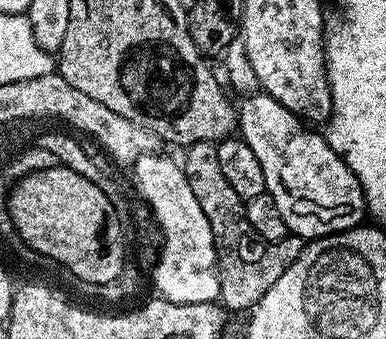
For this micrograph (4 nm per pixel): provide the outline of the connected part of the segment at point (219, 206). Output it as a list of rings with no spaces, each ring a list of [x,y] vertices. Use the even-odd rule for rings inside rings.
[[[196,142],[185,149],[186,157],[181,157],[182,173],[188,178],[188,186],[192,186],[192,194],[196,194],[196,202],[200,202],[200,210],[204,210],[204,218],[208,218],[208,226],[212,226],[214,249],[218,255],[218,291],[220,303],[227,313],[234,314],[243,308],[249,310],[272,290],[272,282],[300,258],[304,247],[302,237],[287,234],[280,241],[266,241],[256,235],[252,226],[244,219],[244,202],[228,186],[224,174],[220,171],[218,144]]]

